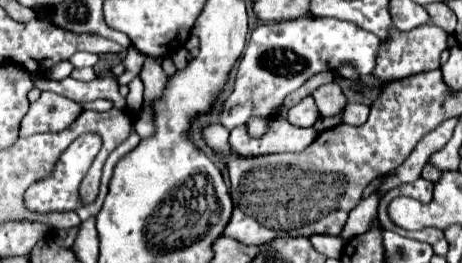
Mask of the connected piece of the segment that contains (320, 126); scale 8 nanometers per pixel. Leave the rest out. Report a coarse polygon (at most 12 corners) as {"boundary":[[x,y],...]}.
{"boundary":[[344,109],[331,118],[321,117],[314,125],[319,132],[342,122]]}

